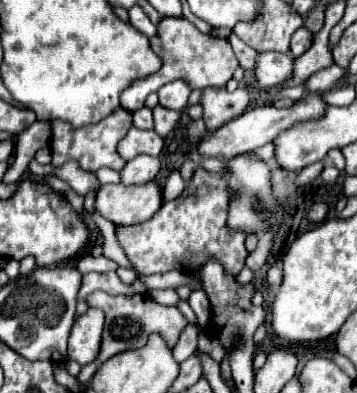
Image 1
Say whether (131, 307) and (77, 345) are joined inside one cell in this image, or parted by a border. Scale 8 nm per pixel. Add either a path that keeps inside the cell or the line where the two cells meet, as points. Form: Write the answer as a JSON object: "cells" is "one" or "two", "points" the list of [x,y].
{"cells":"two","points":[[89,307],[102,309],[105,314],[103,338],[100,353],[96,362]]}

